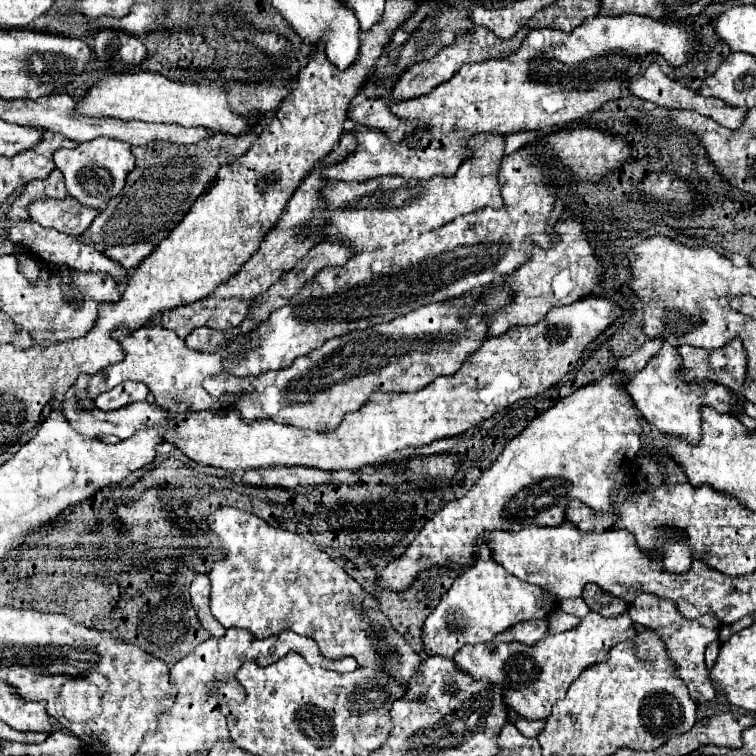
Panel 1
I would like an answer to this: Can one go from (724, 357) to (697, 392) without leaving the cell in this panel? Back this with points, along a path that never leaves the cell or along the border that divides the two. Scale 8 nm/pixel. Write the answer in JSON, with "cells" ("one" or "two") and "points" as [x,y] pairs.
{"cells":"two","points":[[677,349],[682,360],[678,373],[686,383],[707,381],[726,386],[738,394]]}

